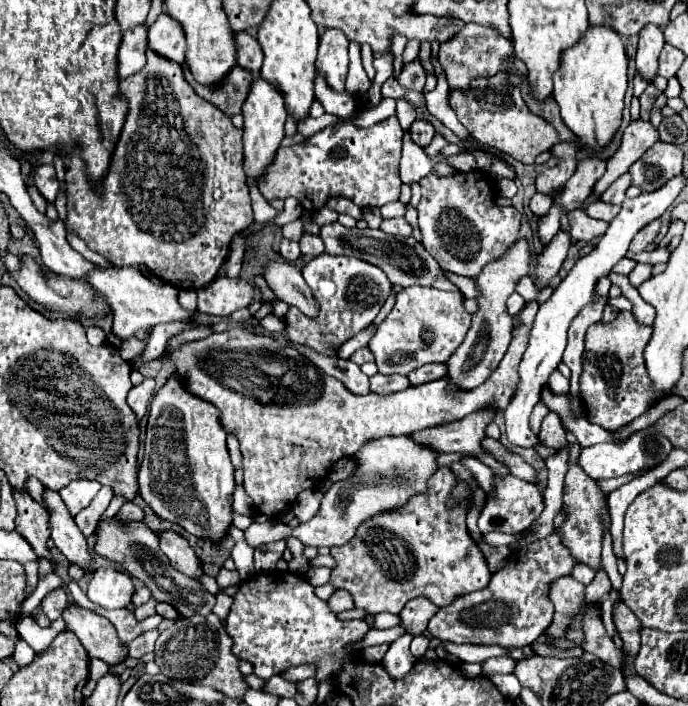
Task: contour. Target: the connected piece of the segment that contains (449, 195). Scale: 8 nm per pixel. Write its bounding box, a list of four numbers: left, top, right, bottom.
[418,172,520,278]

